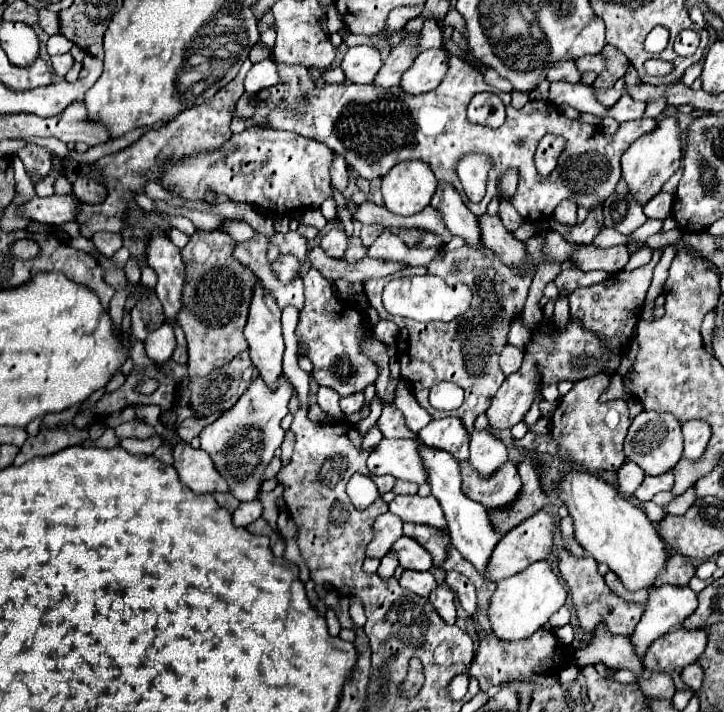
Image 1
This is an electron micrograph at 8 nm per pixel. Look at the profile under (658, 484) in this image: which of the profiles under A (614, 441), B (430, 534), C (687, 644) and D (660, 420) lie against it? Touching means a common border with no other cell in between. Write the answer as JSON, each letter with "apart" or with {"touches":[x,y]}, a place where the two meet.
{"A":"apart","B":"apart","C":"apart","D":{"touches":[658,475]}}

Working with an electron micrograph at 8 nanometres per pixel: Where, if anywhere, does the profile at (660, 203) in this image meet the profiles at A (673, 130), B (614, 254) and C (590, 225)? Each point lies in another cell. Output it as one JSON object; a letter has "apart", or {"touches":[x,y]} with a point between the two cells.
{"A":{"touches":[651,197]},"B":"apart","C":"apart"}

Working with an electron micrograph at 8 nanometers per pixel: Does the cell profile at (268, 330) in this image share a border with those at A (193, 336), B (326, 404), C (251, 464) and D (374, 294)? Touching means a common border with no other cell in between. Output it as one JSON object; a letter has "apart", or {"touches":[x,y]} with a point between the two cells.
{"A":{"touches":[247,317]},"B":"apart","C":{"touches":[268,387]},"D":"apart"}

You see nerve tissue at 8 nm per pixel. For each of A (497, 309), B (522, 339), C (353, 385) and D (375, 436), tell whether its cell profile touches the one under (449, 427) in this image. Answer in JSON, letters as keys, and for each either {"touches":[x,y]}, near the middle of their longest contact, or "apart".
{"A":{"touches":[457,418]},"B":"apart","C":"apart","D":"apart"}

